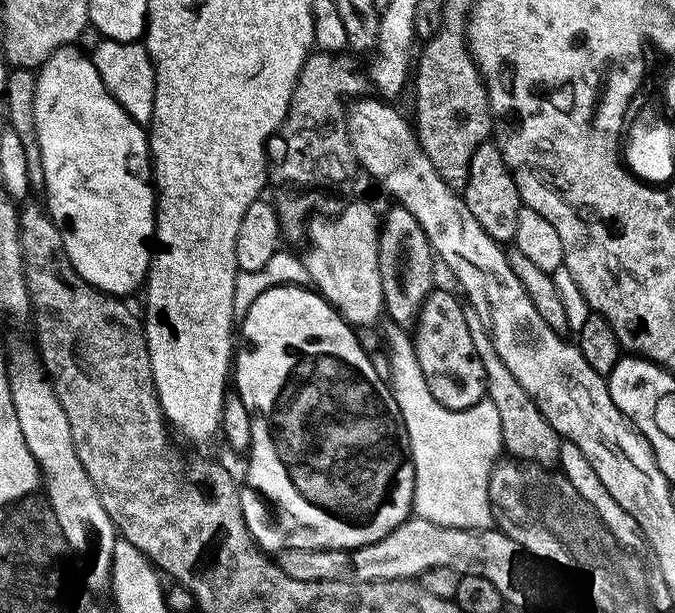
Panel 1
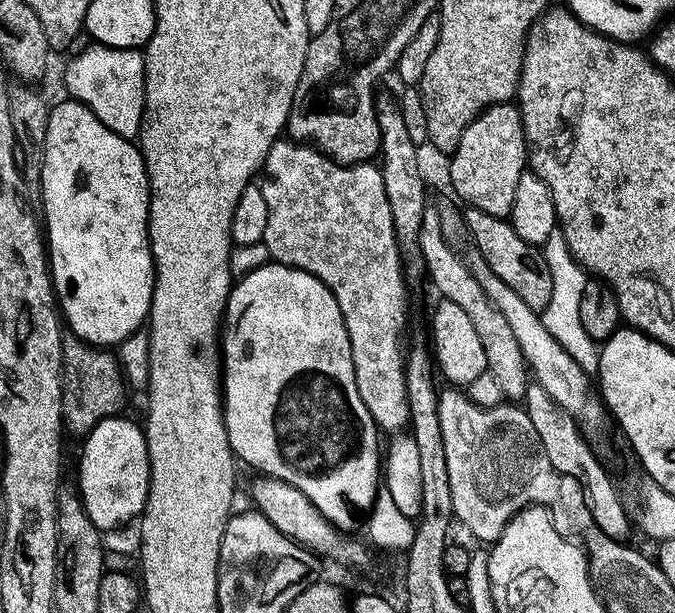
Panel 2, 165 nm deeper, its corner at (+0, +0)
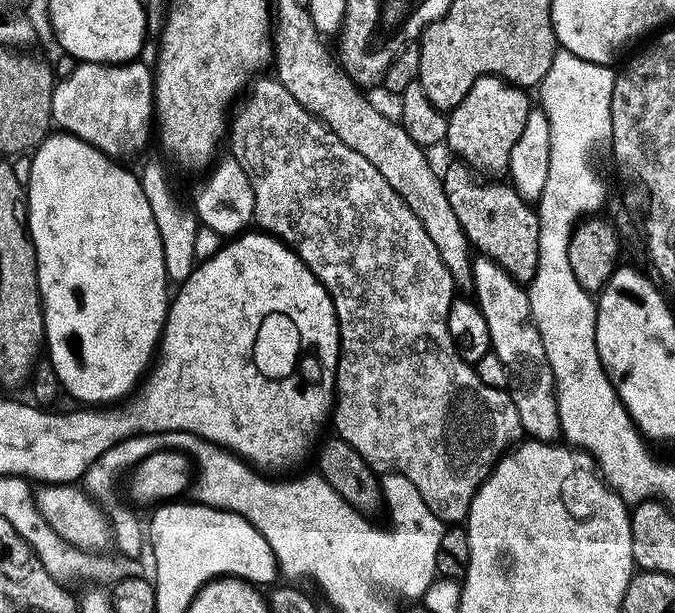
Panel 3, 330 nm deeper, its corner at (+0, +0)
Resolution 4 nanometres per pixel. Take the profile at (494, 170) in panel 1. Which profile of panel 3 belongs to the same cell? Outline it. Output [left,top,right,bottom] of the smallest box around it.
[446,76,534,178]

